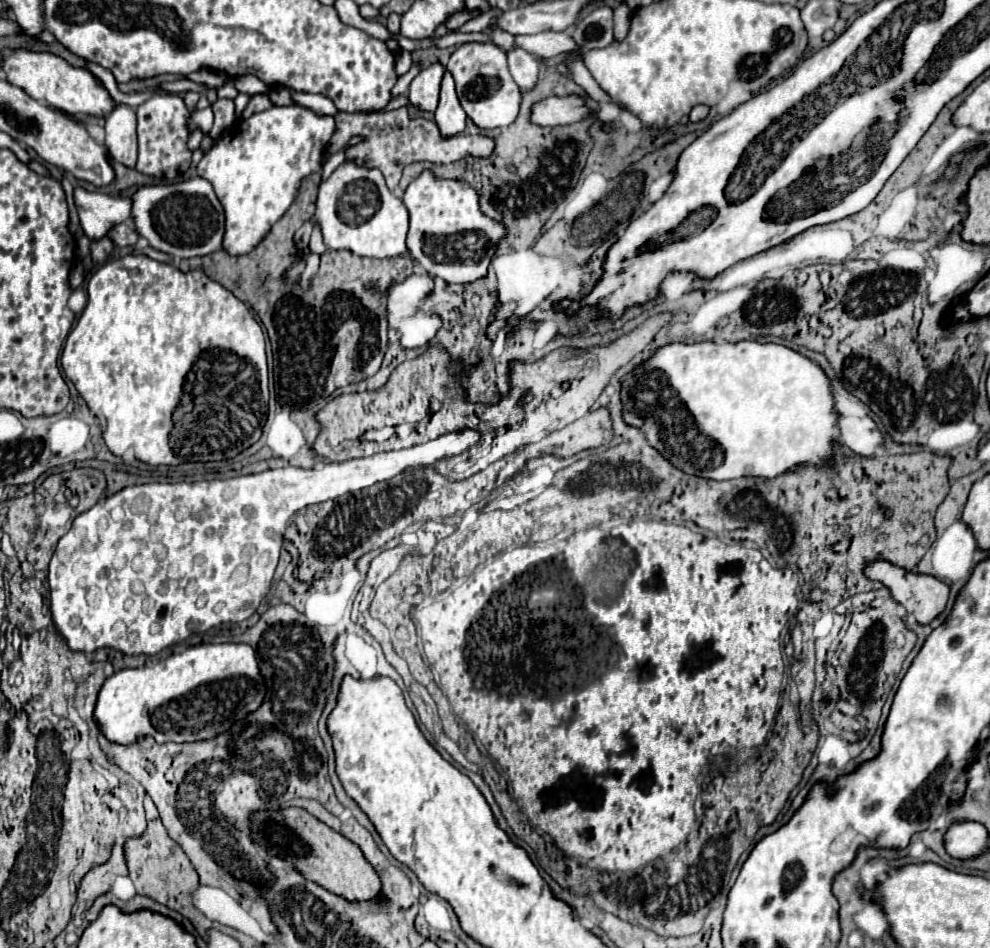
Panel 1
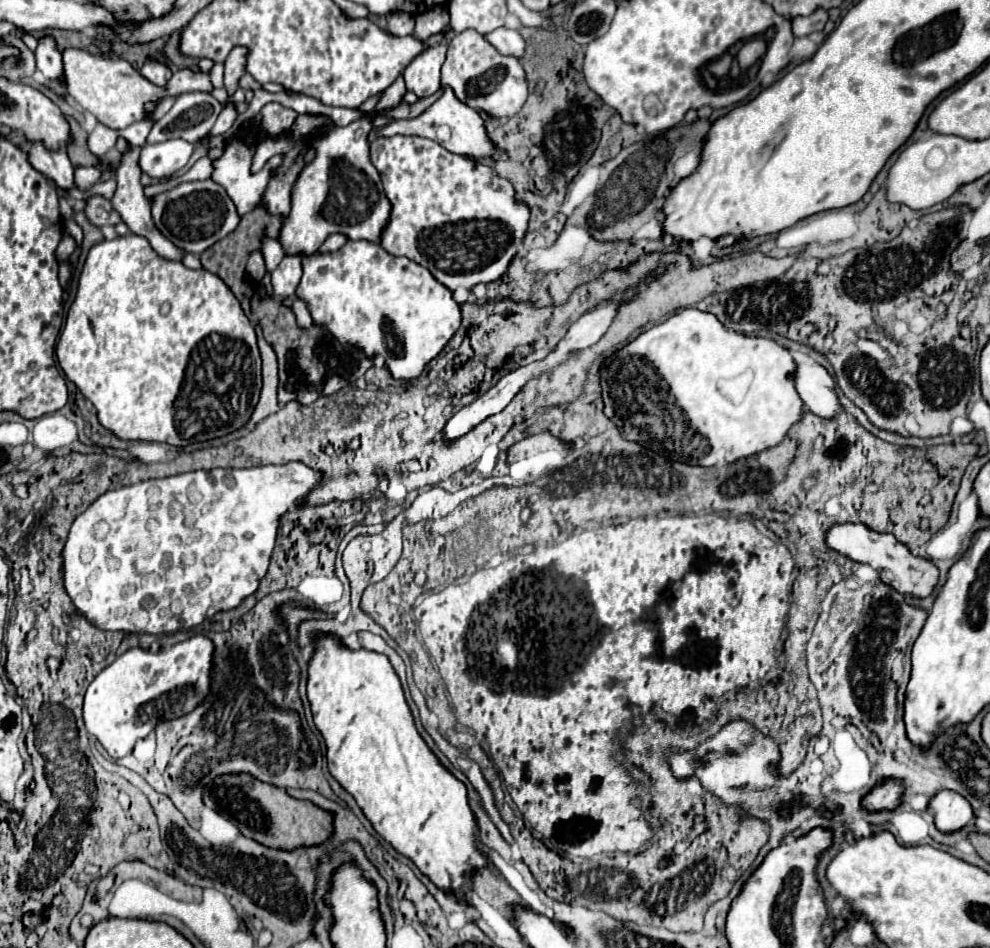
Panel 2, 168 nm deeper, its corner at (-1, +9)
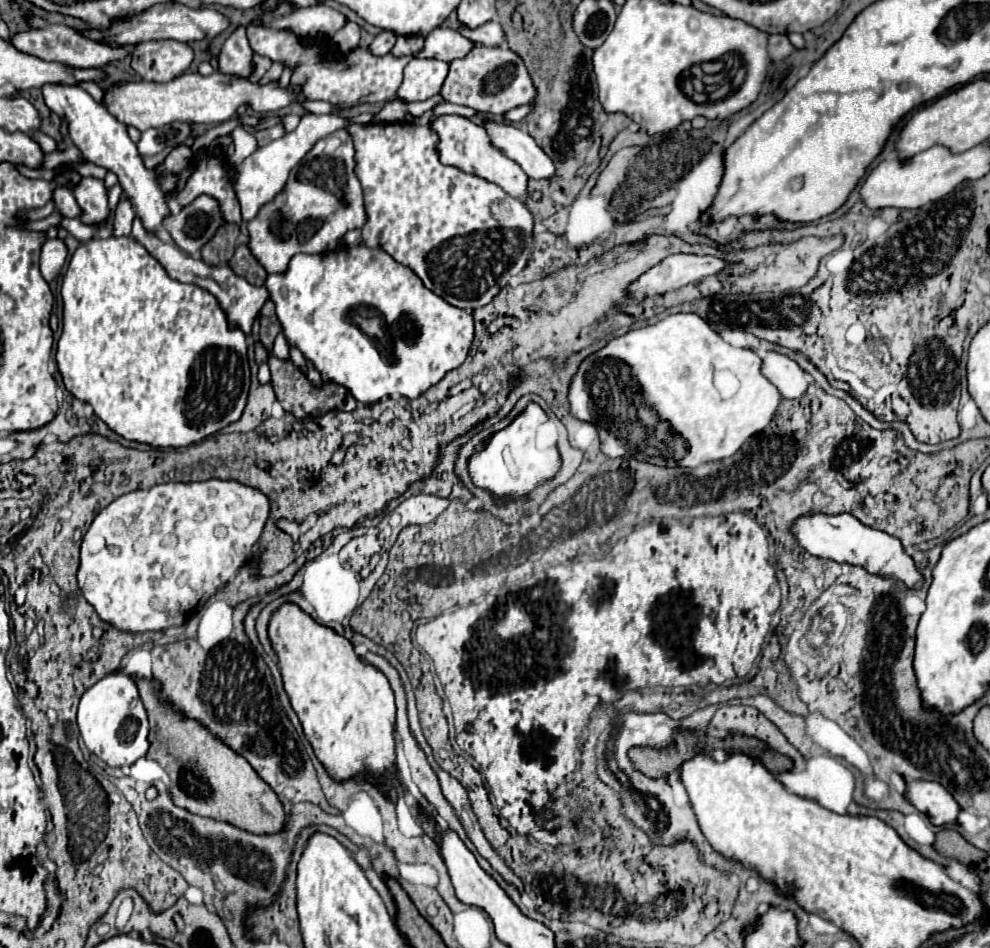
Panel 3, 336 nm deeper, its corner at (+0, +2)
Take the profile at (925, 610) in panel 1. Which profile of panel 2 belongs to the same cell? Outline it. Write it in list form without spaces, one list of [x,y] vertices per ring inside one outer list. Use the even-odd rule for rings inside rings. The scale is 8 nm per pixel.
[[[835,523],[827,529],[825,543],[829,549],[845,557],[851,557],[853,561],[871,565],[881,575],[881,581],[891,585],[899,593],[913,595],[913,597],[929,597],[933,587],[937,585],[937,579],[939,579],[937,567],[929,559],[915,557],[907,549],[907,545],[899,543],[891,533],[877,533],[863,523]]]

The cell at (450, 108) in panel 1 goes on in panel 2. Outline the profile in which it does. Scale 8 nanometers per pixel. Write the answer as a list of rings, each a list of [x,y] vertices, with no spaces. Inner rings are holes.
[[[451,87],[445,89],[445,93],[427,109],[423,111],[419,117],[415,119],[405,119],[405,121],[393,121],[389,125],[383,127],[375,127],[369,135],[369,141],[373,141],[377,135],[419,135],[419,137],[427,137],[437,141],[441,147],[445,147],[451,153],[459,153],[471,159],[493,159],[493,161],[505,161],[507,159],[507,151],[499,149],[487,135],[485,131],[485,121],[481,119],[479,111],[467,107],[465,103],[461,103],[455,93],[451,91]]]

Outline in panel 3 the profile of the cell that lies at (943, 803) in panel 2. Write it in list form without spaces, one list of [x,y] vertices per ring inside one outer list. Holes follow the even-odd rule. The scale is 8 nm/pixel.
[[[908,782],[908,800],[922,814],[928,814],[934,826],[948,826],[958,822],[960,806],[944,786],[938,786],[938,782]]]

